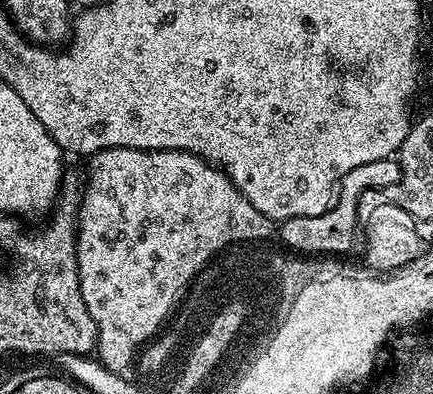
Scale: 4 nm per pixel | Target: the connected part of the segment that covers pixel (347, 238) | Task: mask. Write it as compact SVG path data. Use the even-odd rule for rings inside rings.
M396 157L374 160L371 164L363 164L359 168L355 168L352 172L347 172L347 176L343 176L340 180L339 189L335 194L335 201L327 212L323 212L319 216L295 216L294 218L288 218L286 222L280 223L279 234L281 230L281 242L285 245L282 247L288 248L290 251L296 252L301 256L348 255L345 253L352 248L353 237L356 239L359 234L359 211L363 206L361 197L363 197L368 190L384 192L388 186L393 186L399 179L401 179L401 163Z

